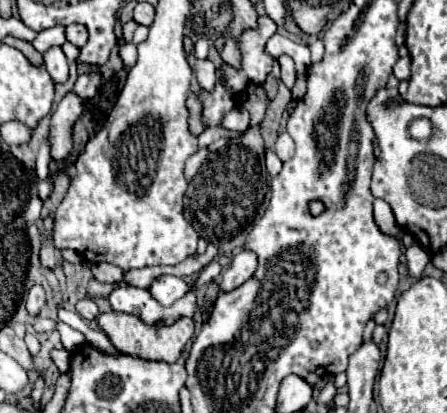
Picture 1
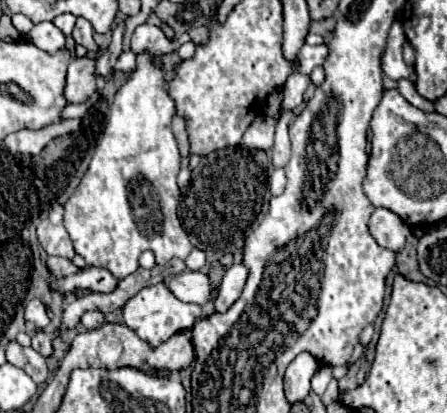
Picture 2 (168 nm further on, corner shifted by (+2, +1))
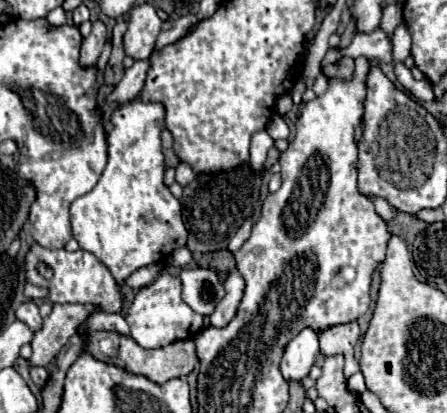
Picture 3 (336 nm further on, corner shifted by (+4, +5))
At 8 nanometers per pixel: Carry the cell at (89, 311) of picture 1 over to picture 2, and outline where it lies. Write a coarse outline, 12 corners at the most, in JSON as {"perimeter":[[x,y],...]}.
{"perimeter":[[100,311],[84,313],[80,323],[86,329],[98,329],[106,323]]}

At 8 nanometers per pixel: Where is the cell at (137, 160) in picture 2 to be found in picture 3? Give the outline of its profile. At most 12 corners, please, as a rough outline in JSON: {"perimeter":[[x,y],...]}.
{"perimeter":[[164,105],[110,123],[106,169],[70,205],[80,249],[122,283],[184,247],[164,183]]}

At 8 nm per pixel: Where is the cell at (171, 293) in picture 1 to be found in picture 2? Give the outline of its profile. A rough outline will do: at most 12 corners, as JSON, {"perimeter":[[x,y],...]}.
{"perimeter":[[186,271],[166,285],[184,303],[204,305],[212,287],[208,275]]}

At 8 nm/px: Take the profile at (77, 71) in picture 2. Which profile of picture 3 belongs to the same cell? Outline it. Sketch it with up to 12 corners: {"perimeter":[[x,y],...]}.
{"perimeter":[[100,21],[80,47],[80,65],[94,67],[104,43],[106,27]]}

